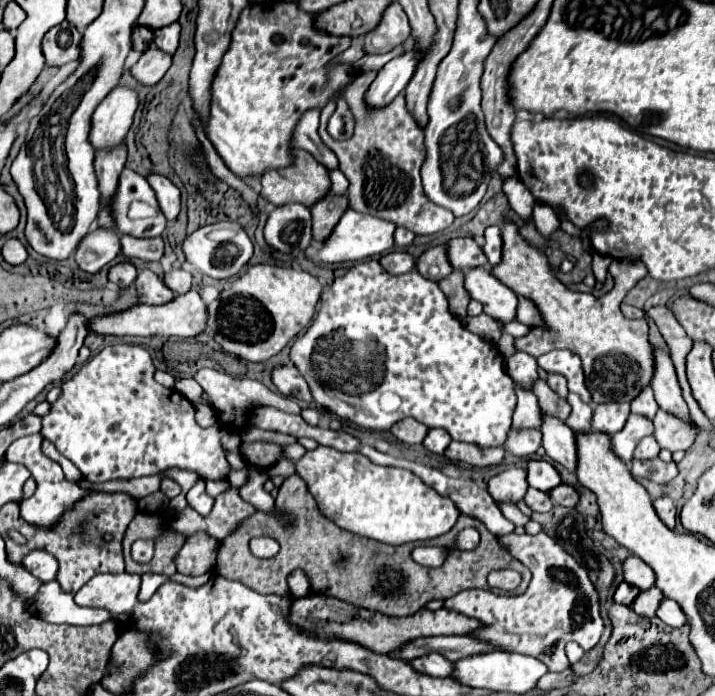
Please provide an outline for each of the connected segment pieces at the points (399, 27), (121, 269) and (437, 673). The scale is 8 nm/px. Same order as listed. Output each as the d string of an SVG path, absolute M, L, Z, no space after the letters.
M394 1L386 11L380 21L380 25L364 35L364 53L374 55L374 53L388 53L394 47L402 45L410 37L410 25L404 9L400 9L400 3Z
M128 261L118 263L118 265L110 267L108 279L110 279L112 283L116 283L120 289L126 289L126 287L130 287L130 285L134 283L134 279L136 279L136 267L134 267L132 263L128 263Z
M432 651L428 655L422 655L422 657L416 657L410 661L414 669L422 671L422 673L428 673L432 677L448 677L452 675L454 671L454 663L450 659L446 659L444 655Z

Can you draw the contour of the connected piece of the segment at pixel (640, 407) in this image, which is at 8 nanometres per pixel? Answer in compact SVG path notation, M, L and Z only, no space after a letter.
M644 387L640 391L640 395L632 399L632 413L644 413L644 417L654 419L656 411L658 411L658 405L656 405L656 399L652 395L652 389Z

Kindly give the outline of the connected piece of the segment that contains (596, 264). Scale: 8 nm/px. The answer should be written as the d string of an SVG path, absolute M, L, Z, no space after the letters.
M594 253L592 255L592 271L596 275L596 279L600 279L604 283L606 275L608 275L608 265L612 263L612 257L608 255L600 255L600 253Z

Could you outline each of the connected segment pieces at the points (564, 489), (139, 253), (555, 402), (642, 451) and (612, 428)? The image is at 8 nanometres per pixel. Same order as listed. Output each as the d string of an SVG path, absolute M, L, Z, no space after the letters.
M558 485L550 491L550 497L556 505L562 505L562 507L574 507L578 503L578 491L570 485Z
M128 235L120 237L122 253L126 257L138 257L142 261L160 261L164 255L164 241L162 237L156 239L134 239Z
M538 379L534 385L532 385L532 393L538 397L538 403L540 407L544 409L544 413L548 415L554 415L558 419L566 419L570 415L570 405L566 399L558 397L556 393L552 393L552 389L548 387L548 383L544 379Z
M650 435L650 437L644 437L638 445L636 445L636 449L634 449L634 457L636 459L652 459L652 457L656 457L660 453L660 445L656 443L656 439Z
M616 401L600 403L594 409L590 425L592 425L594 431L614 435L624 427L624 421L628 419L628 415L630 415L630 405L628 403L616 403Z

